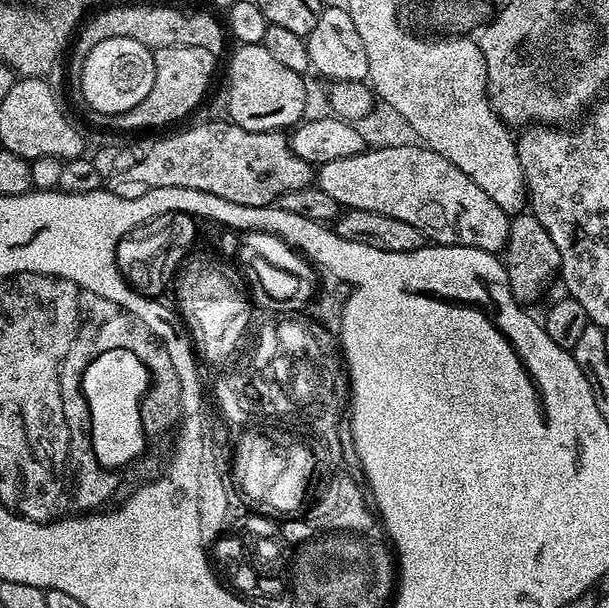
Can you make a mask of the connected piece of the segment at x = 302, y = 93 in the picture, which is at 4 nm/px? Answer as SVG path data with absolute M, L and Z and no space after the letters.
M244 43L233 48L234 56L230 59L230 115L229 118L236 124L249 131L282 131L283 129L293 128L295 125L303 122L306 111L306 79L303 76L292 73L292 69L280 65L280 61L276 61L276 57L272 57L272 53L268 53L268 49L264 49L261 43Z

